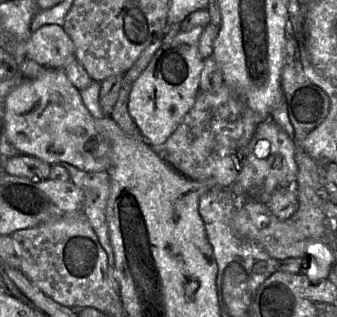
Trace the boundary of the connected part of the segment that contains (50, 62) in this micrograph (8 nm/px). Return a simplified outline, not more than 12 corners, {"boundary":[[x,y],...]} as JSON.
{"boundary":[[54,24],[32,32],[24,53],[48,69],[76,59],[73,41]]}

